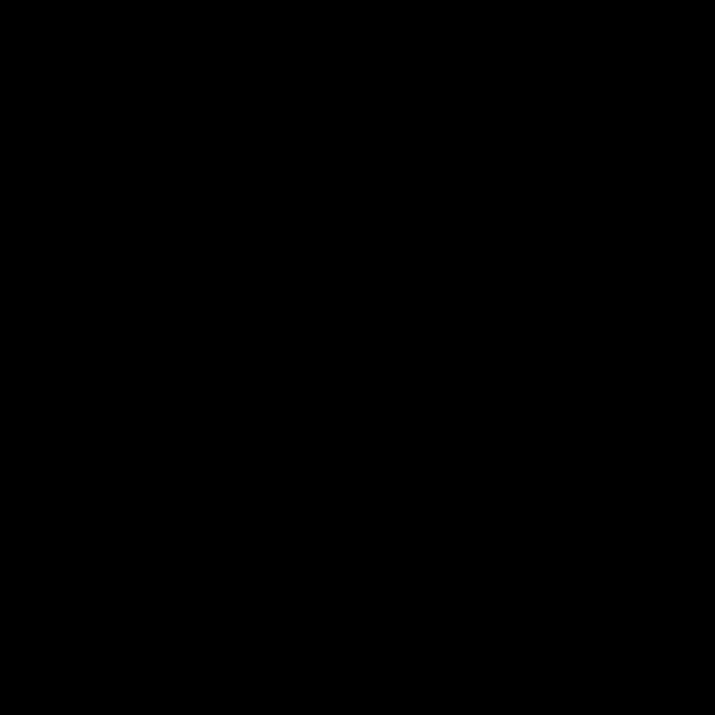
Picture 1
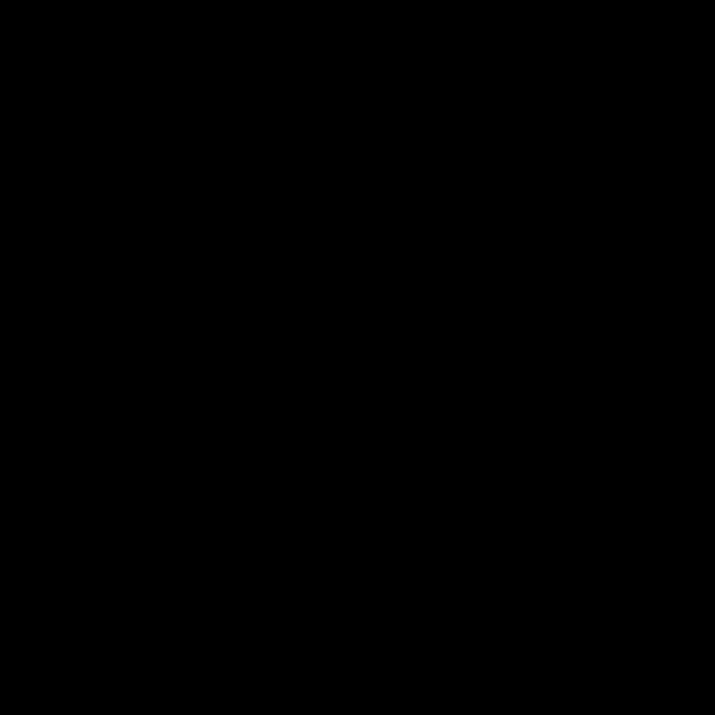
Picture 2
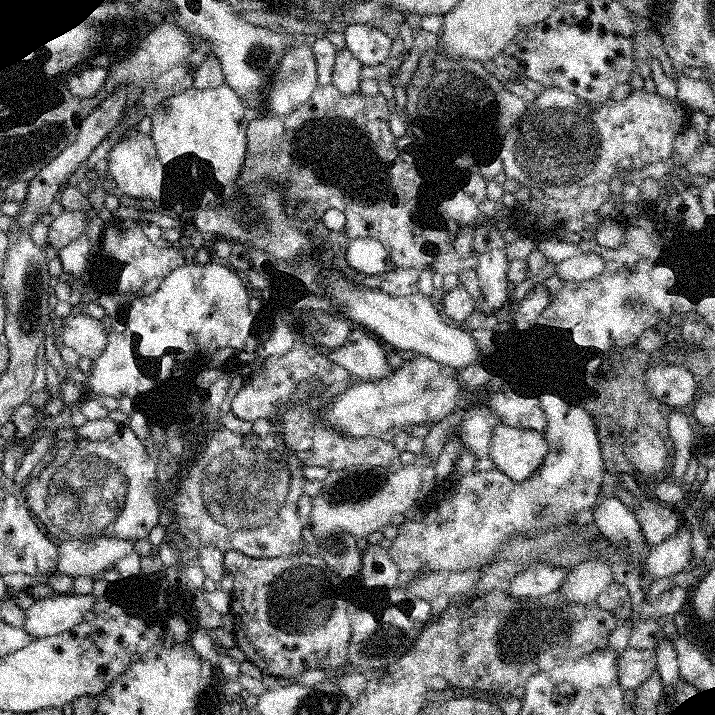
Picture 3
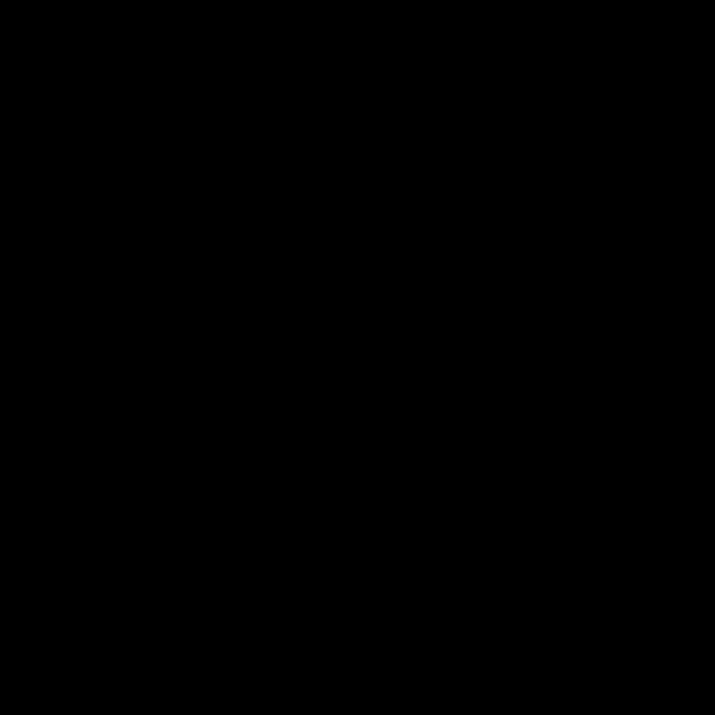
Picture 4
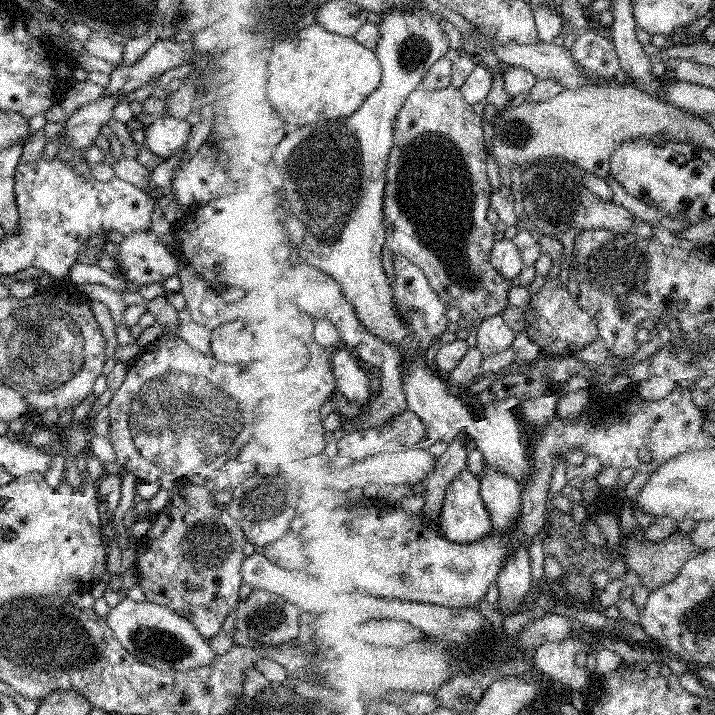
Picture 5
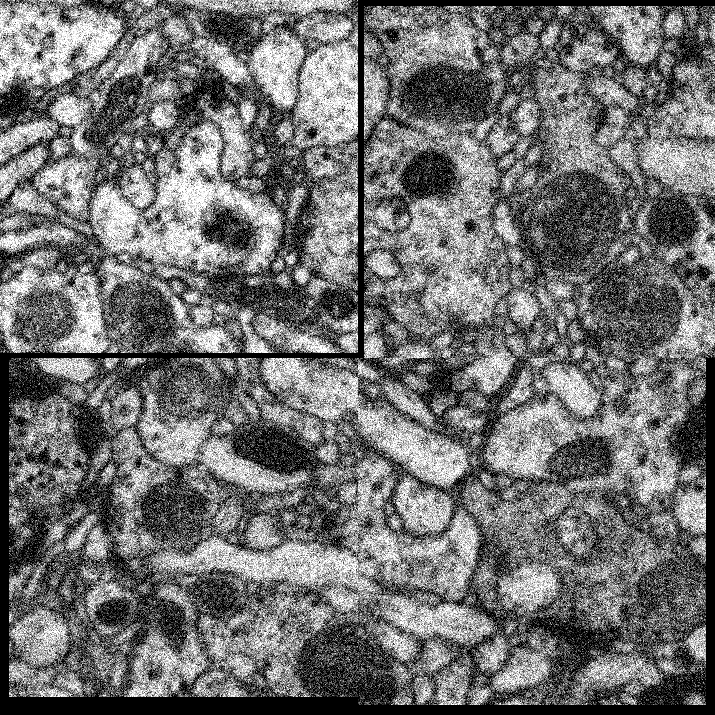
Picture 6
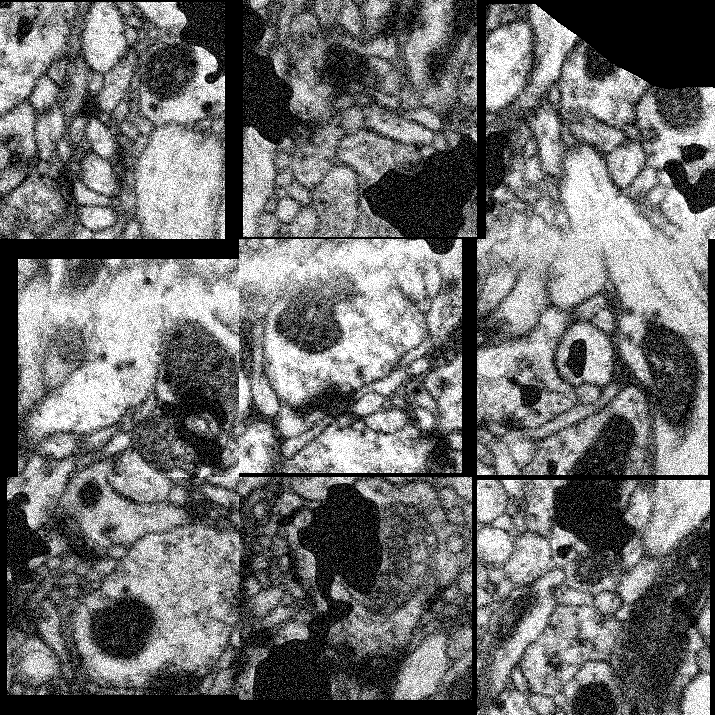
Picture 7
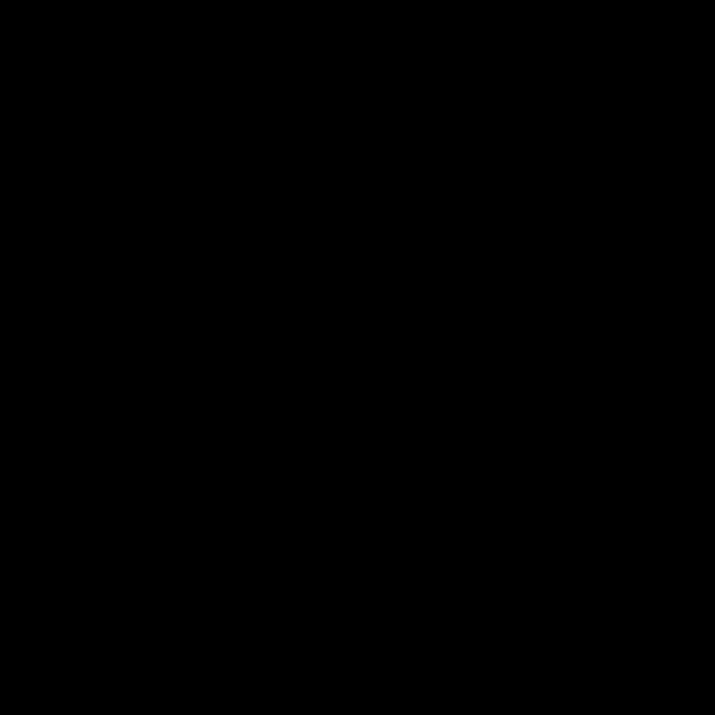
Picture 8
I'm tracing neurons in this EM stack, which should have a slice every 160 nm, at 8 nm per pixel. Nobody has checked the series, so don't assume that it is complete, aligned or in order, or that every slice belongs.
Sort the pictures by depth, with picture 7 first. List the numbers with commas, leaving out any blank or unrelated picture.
7, 5, 3, 6

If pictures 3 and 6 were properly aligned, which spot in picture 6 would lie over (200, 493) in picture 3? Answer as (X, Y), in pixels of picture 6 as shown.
(150, 364)

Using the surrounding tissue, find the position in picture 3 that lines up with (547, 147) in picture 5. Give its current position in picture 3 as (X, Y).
(434, 75)

